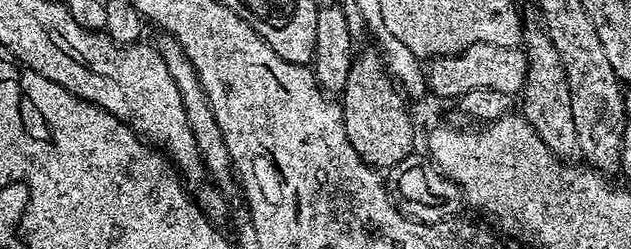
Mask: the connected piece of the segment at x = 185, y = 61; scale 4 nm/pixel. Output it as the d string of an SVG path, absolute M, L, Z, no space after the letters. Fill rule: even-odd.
M164 39L164 43L160 43L159 49L164 57L164 63L170 69L171 76L175 79L176 87L179 88L181 97L183 97L184 110L187 112L188 124L191 126L192 135L195 136L195 142L199 145L201 158L204 160L206 173L208 177L217 184L222 196L225 198L228 206L232 209L233 218L237 224L249 222L249 211L244 201L244 195L237 183L236 177L233 175L232 162L230 154L227 152L225 141L222 138L222 130L215 120L214 110L210 106L210 102L206 98L205 90L202 88L201 79L194 70L194 66L190 64L189 58L183 53L182 48L175 40Z

